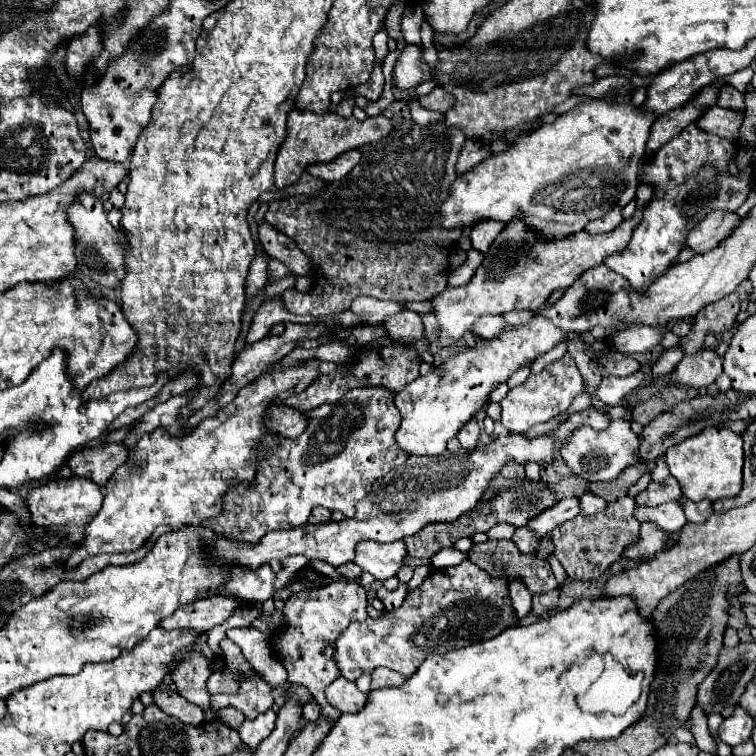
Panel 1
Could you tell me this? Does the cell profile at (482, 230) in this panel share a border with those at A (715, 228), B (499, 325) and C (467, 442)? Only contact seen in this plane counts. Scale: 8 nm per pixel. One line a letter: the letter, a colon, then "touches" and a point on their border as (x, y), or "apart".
A: apart
B: apart
C: apart

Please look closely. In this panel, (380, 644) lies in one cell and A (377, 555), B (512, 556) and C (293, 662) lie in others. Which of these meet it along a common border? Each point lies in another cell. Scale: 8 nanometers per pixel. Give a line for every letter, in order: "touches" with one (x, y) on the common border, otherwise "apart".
A: apart
B: touches (486, 570)
C: touches (338, 637)

